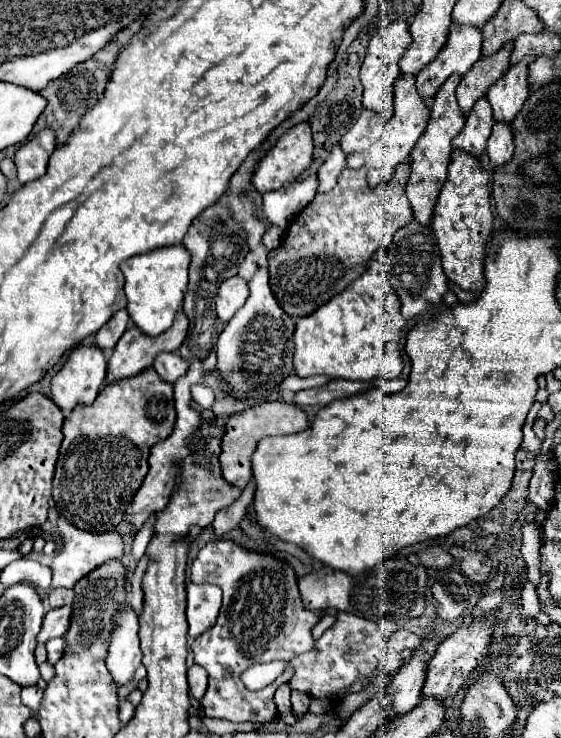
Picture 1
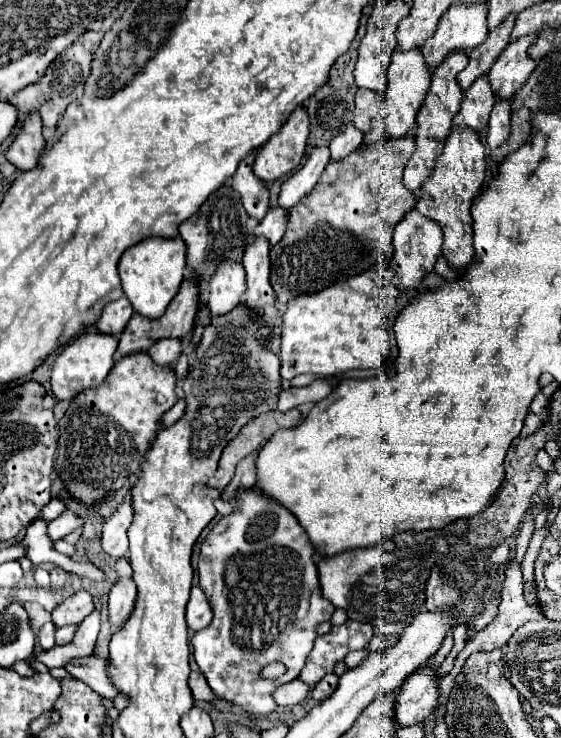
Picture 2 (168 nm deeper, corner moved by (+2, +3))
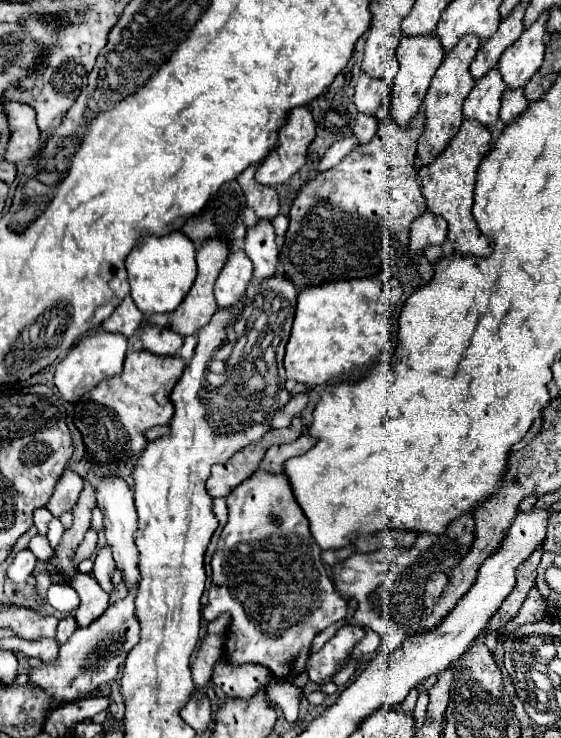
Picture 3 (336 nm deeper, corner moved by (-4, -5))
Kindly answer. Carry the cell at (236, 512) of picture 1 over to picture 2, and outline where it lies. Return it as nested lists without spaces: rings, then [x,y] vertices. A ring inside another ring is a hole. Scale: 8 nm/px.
[[[252,452],[252,456],[246,456],[246,460],[242,460],[236,468],[236,476],[230,482],[226,494],[230,494],[236,488],[252,488],[256,486],[256,452]]]

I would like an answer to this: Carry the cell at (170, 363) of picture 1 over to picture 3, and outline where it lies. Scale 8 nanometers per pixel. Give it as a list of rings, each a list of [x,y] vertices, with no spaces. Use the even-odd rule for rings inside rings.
[[[140,328],[140,340],[144,348],[156,356],[174,356],[182,348],[182,338],[176,332],[164,332],[164,328]]]

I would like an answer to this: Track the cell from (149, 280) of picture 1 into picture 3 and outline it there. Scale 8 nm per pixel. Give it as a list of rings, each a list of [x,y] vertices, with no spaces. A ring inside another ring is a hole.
[[[182,232],[142,236],[126,258],[134,304],[144,314],[164,314],[178,308],[196,278],[196,246]]]

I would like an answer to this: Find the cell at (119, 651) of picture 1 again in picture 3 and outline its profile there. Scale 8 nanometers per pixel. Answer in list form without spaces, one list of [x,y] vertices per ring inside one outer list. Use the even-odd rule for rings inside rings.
[[[106,478],[106,480],[100,482],[96,498],[98,498],[98,508],[104,514],[106,540],[112,546],[116,568],[122,572],[126,588],[132,590],[140,582],[140,570],[138,570],[138,558],[140,558],[140,554],[138,554],[138,548],[134,544],[134,532],[138,528],[138,516],[136,516],[136,508],[134,508],[134,496],[132,496],[132,492],[130,492],[130,488],[126,486],[124,480],[120,480],[120,478]]]

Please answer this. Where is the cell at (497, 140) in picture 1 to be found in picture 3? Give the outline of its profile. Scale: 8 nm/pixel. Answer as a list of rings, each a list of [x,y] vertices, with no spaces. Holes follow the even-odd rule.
[[[506,90],[504,96],[502,96],[500,120],[502,120],[504,124],[512,124],[526,108],[528,108],[528,102],[524,100],[522,90]]]

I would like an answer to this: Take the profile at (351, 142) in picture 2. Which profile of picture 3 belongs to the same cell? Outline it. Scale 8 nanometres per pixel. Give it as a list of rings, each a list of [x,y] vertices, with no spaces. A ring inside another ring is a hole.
[[[358,114],[358,122],[354,126],[354,136],[360,140],[360,144],[368,144],[378,132],[378,120],[376,116]]]

